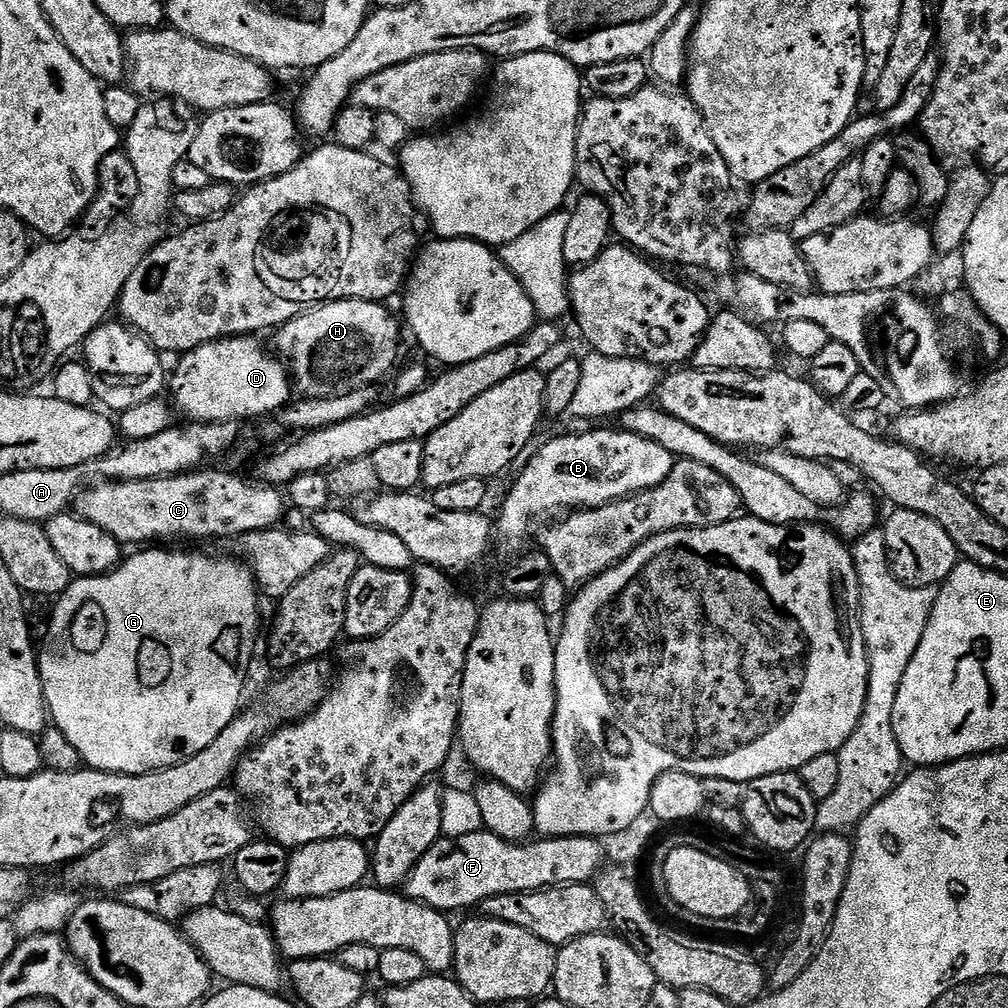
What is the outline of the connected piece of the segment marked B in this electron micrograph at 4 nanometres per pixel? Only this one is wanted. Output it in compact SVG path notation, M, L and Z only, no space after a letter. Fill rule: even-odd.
M604 428L601 432L584 432L581 436L556 436L553 440L548 440L532 457L529 455L527 457L528 465L520 472L520 477L512 484L512 489L508 492L508 497L504 500L504 505L500 508L500 517L495 517L494 520L494 536L504 548L516 548L524 539L528 536L528 527L532 524L532 519L535 516L540 516L543 512L548 512L551 508L568 508L564 510L579 510L582 508L597 508L603 504L609 504L615 500L623 500L625 496L630 496L634 492L644 492L647 488L653 488L658 486L660 483L666 479L668 475L672 472L672 465L674 463L674 457L666 451L662 446L658 446L658 442L650 442L646 438L642 438L638 434L630 434L623 430L615 430L616 432L611 432L610 429Z

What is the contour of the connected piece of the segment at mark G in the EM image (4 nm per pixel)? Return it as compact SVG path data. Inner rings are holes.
M148 546L143 550L133 551L136 553L129 560L128 557L121 559L120 563L111 572L104 572L101 576L81 576L73 579L72 583L68 585L67 590L55 601L56 609L52 612L52 621L48 624L48 633L44 636L44 645L41 643L38 648L40 677L44 687L44 697L48 703L48 715L51 723L66 736L69 744L78 750L81 761L87 767L96 769L97 772L146 774L147 772L157 772L170 766L178 766L178 762L182 762L186 758L194 758L194 754L198 754L198 750L206 750L206 746L210 746L214 742L214 738L218 738L218 734L222 734L222 730L226 730L226 726L230 726L230 722L242 708L240 699L244 696L244 679L247 678L248 667L252 664L252 651L256 648L256 631L260 628L260 603L262 603L262 600L258 595L256 581L253 580L251 572L244 567L239 559L231 558L232 560L227 560L224 556L207 556L204 552L166 552L162 548L165 547Z

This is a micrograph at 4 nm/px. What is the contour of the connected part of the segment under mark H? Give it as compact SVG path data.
M329 300L327 304L301 311L299 316L283 325L275 333L276 348L286 361L295 391L309 400L345 396L359 388L372 388L388 371L391 373L400 328L395 318L384 308L387 307L383 303L374 300Z

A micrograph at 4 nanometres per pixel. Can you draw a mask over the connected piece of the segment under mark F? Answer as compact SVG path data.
M487 830L441 838L408 875L406 895L419 904L429 904L439 912L453 914L459 908L483 905L486 898L498 894L541 892L544 888L559 888L565 884L588 884L605 863L604 848L600 844L603 843L599 839L590 836L550 836L536 838L531 842L517 842L498 838Z

